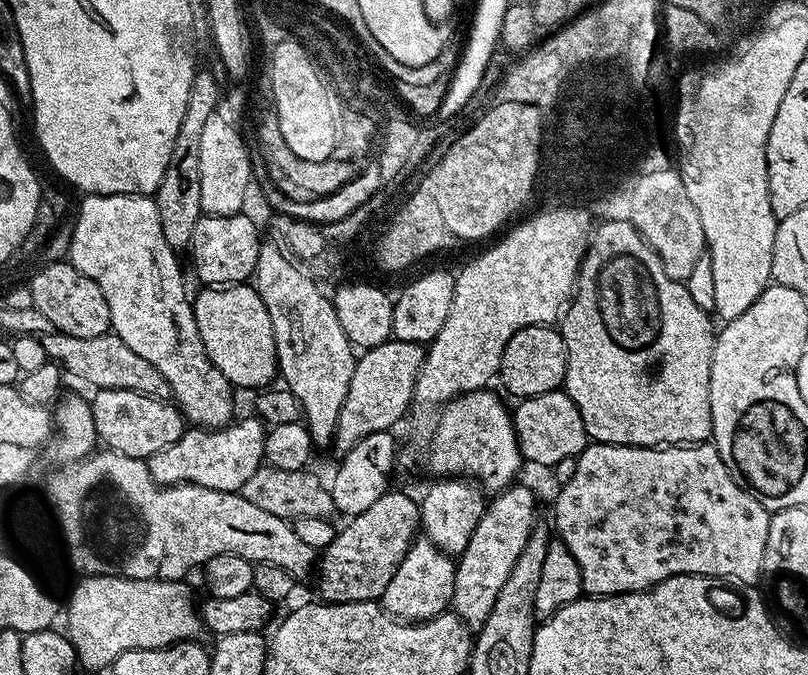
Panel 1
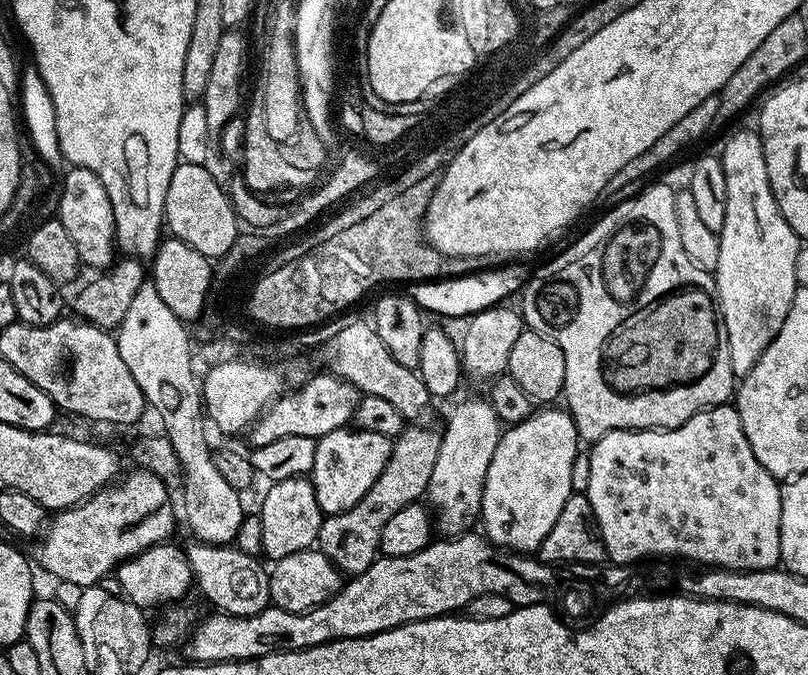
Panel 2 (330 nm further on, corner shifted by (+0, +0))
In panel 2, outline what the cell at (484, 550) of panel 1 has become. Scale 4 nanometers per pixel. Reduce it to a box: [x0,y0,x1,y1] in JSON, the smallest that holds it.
[479,406,578,553]

